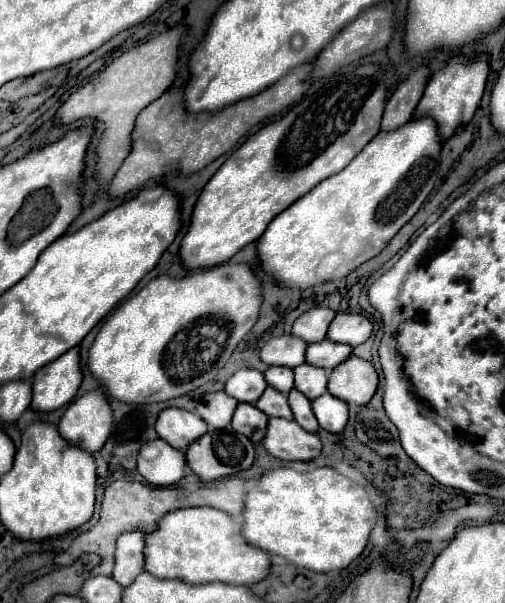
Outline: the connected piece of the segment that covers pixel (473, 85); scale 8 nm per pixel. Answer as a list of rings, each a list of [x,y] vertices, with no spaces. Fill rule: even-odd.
[[[481,55],[477,59],[465,61],[461,57],[455,57],[449,61],[449,65],[441,71],[437,71],[431,81],[425,87],[425,93],[413,113],[413,117],[431,117],[437,123],[437,131],[441,141],[447,141],[449,137],[461,133],[465,129],[465,125],[471,121],[471,117],[475,115],[475,109],[481,101],[483,89],[485,89],[485,81],[487,81],[487,57]]]

